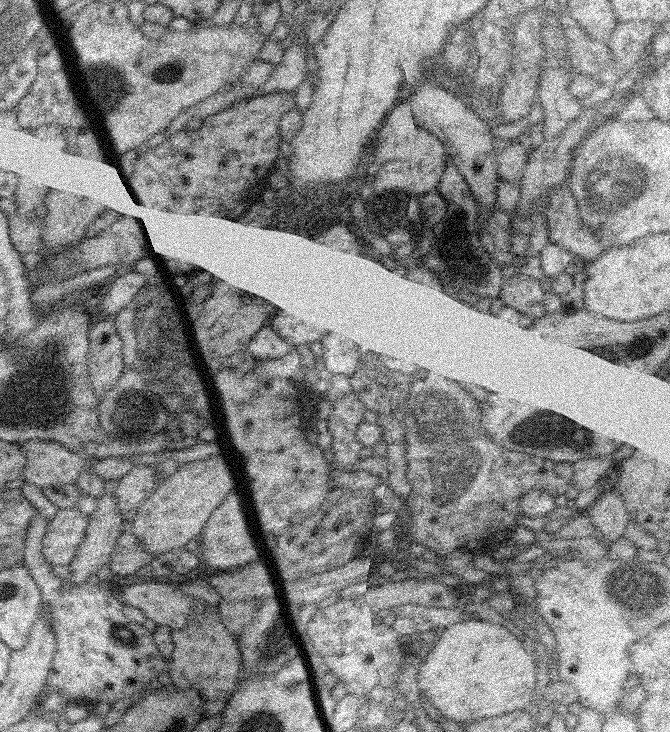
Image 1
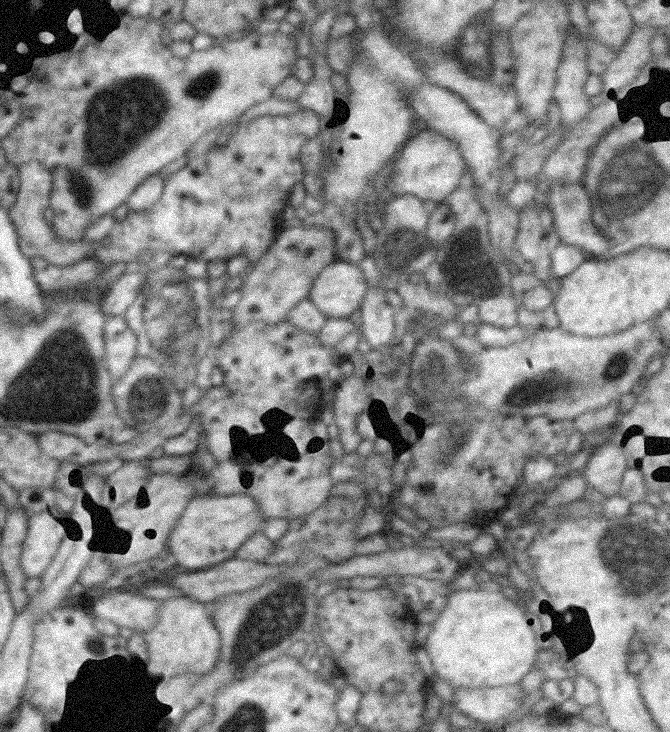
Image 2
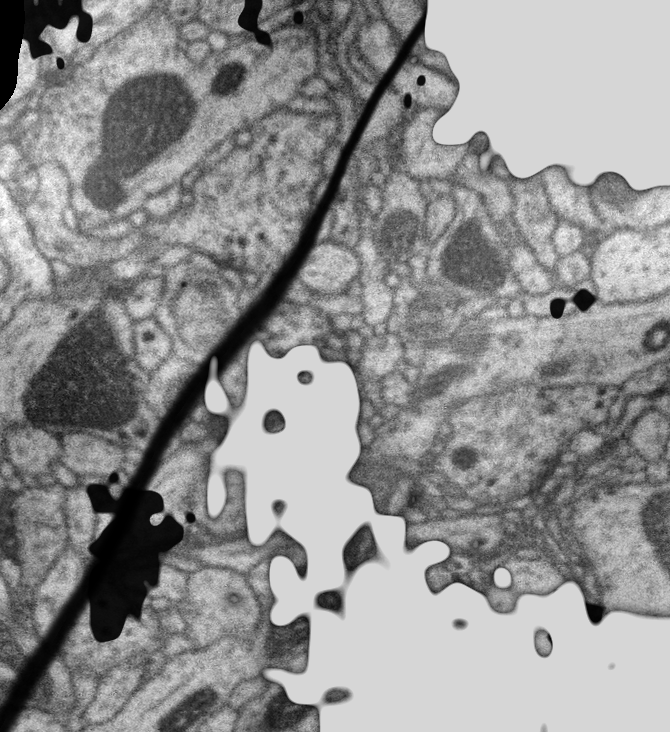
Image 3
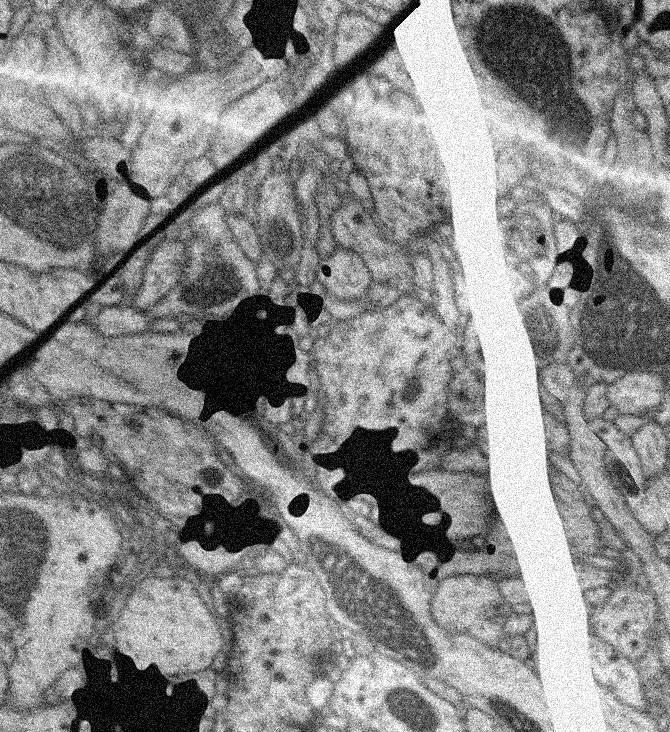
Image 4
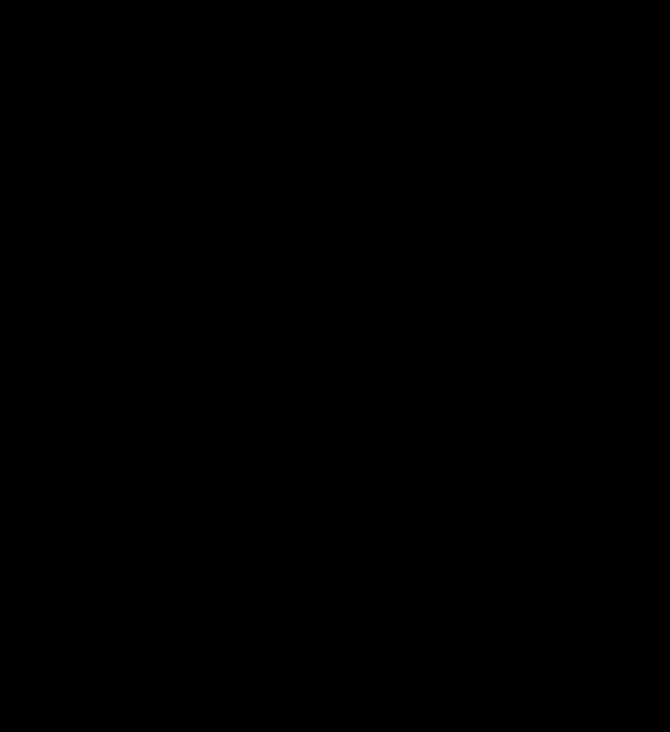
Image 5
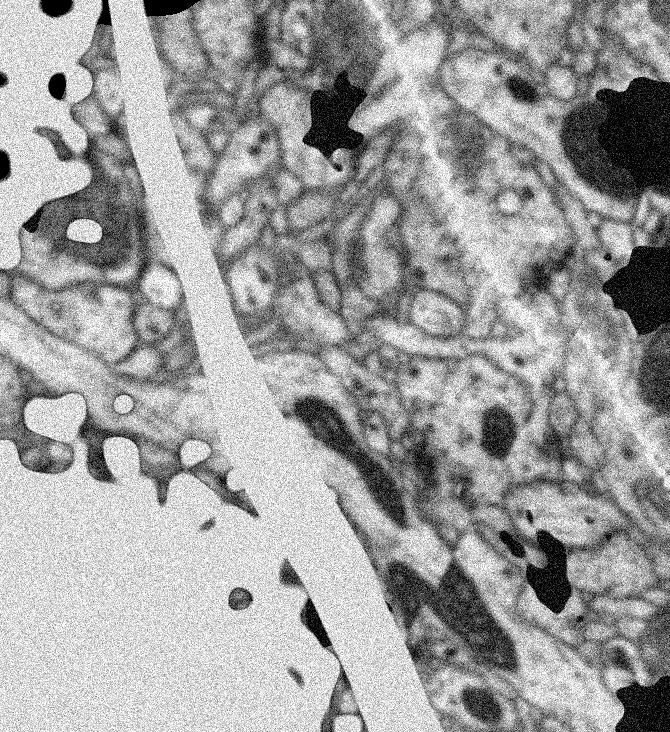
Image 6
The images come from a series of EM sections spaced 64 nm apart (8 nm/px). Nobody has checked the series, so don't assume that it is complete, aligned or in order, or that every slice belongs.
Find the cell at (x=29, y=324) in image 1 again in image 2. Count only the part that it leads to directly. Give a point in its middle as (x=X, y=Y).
(x=14, y=289)

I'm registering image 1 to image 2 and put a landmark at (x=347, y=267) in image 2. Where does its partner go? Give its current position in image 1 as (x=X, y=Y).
(x=331, y=228)

